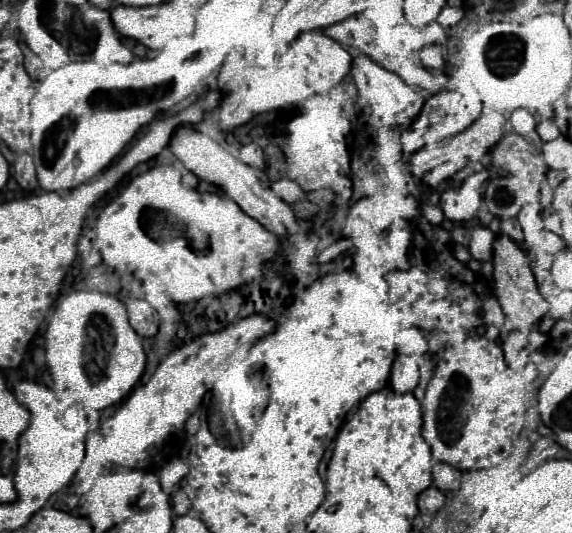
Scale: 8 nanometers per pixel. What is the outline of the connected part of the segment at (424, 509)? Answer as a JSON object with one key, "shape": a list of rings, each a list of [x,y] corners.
{"shape":[[[428,487],[418,495],[418,513],[420,515],[432,515],[434,511],[438,511],[444,503],[444,495],[440,489],[436,487]]]}

